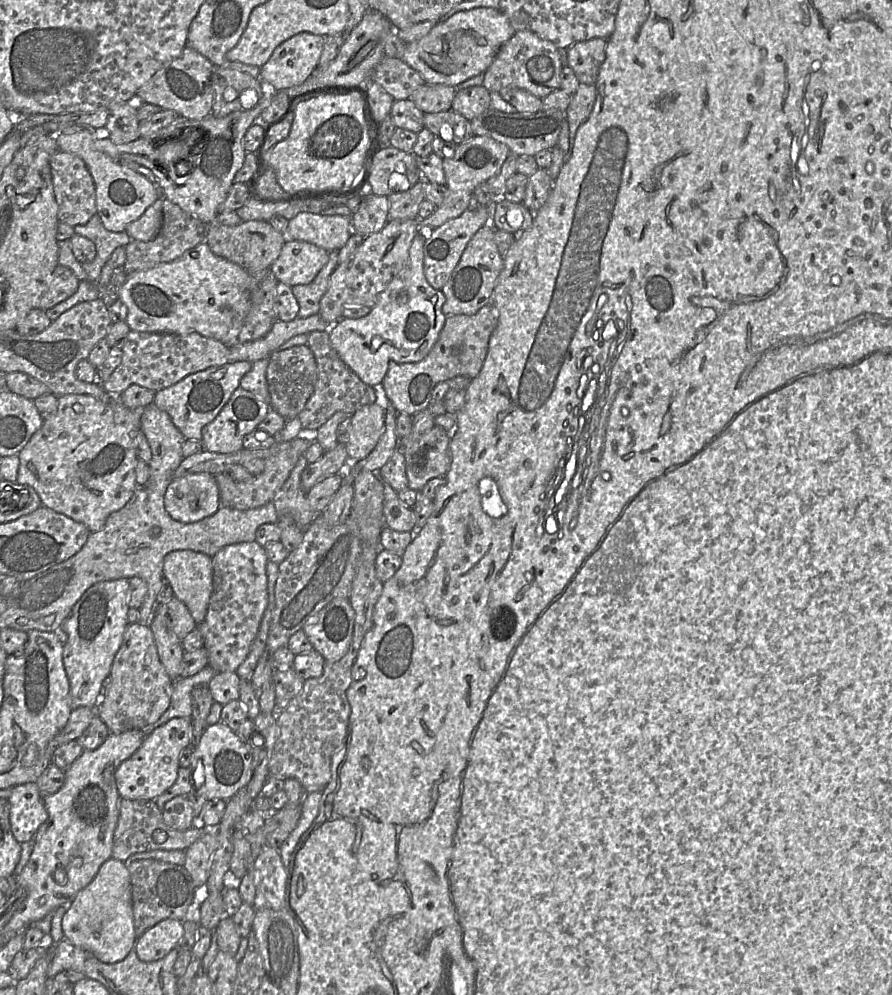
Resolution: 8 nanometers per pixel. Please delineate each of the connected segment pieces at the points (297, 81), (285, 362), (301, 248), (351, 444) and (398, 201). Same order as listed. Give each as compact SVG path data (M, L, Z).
M298 33L278 45L269 60L260 67L260 79L272 91L288 90L302 84L316 69L324 47L324 36Z
M308 344L275 351L269 357L266 378L270 409L277 411L285 419L297 417L312 395L318 379L318 366L314 353Z
M290 240L284 242L279 256L273 261L270 269L278 282L292 287L298 284L310 283L328 260L329 252L327 250L307 241Z
M376 401L362 406L352 416L348 433L340 435L350 463L366 458L376 447L385 430L385 409Z
M420 179L409 190L388 195L388 219L418 218L419 205L425 199L425 182Z

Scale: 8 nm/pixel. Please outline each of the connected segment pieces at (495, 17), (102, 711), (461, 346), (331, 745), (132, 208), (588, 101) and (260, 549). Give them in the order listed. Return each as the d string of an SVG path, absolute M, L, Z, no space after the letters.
M478 7L459 11L442 23L436 23L430 32L421 39L406 44L402 60L420 73L426 84L458 86L462 82L482 73L489 68L500 48L515 35L507 17L500 9Z
M139 622L129 624L121 646L113 660L111 684L102 696L96 712L111 733L143 729L155 723L168 709L173 692L173 681L160 661L152 630Z
M490 303L473 315L454 315L446 318L439 338L429 353L418 362L397 363L391 361L382 381L387 400L399 412L414 415L428 407L434 387L455 376L475 378L483 365L491 334L498 322L498 311Z
M326 661L323 674L304 681L302 691L276 717L278 739L269 762L269 777L284 781L293 778L299 781L307 793L322 792L331 779L331 760L340 747L347 732L350 703L347 690L352 682L351 667L343 666L340 661Z
M84 129L72 134L56 134L55 139L60 151L71 153L81 158L86 164L95 184L97 214L104 227L111 232L124 232L129 224L139 219L147 208L158 199L156 186L159 185L152 184L143 175L122 166L118 161L96 150L94 147L94 140L97 136L97 132L104 134L103 131Z
M579 83L579 86L571 96L571 100L565 117L569 125L569 150L564 153L564 156L569 158L572 147L575 141L576 133L579 126L585 122L592 109L596 99L596 89L594 85Z
M256 540L227 545L212 556L213 591L205 619L198 624L197 629L204 640L203 648L208 654L208 666L217 673L235 672L250 651L268 604L266 573L268 560L265 547Z

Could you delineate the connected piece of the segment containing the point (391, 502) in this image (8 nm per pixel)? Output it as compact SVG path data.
M386 482L384 484L384 517L386 526L396 531L415 531L416 520L412 508L405 505L398 493Z

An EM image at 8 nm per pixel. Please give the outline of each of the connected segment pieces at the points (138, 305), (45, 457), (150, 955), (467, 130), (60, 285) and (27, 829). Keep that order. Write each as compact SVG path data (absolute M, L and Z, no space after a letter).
M203 241L180 258L128 276L118 298L127 306L126 323L132 331L187 335L198 333L215 340L234 339L251 303L252 279L239 265L214 254Z
M68 394L58 397L57 409L44 418L41 428L31 437L25 447L18 453L19 469L17 482L31 486L39 495L42 506L55 512L64 514L73 520L84 524L91 533L99 531L112 513L120 510L128 503L135 494L138 484L136 483L136 466L138 457L136 455L136 437L141 431L141 410L131 410L120 400L119 396L112 396L109 401L102 402L90 395Z
M172 918L162 920L136 938L136 954L143 962L160 960L179 947L183 934L182 921Z
M452 109L436 113L424 113L423 124L424 128L430 130L435 136L456 145L474 136L469 120Z
M58 264L38 308L46 311L68 299L77 291L79 283L80 280L69 268Z
M36 782L11 788L9 820L11 831L19 843L29 841L46 822L48 813Z

